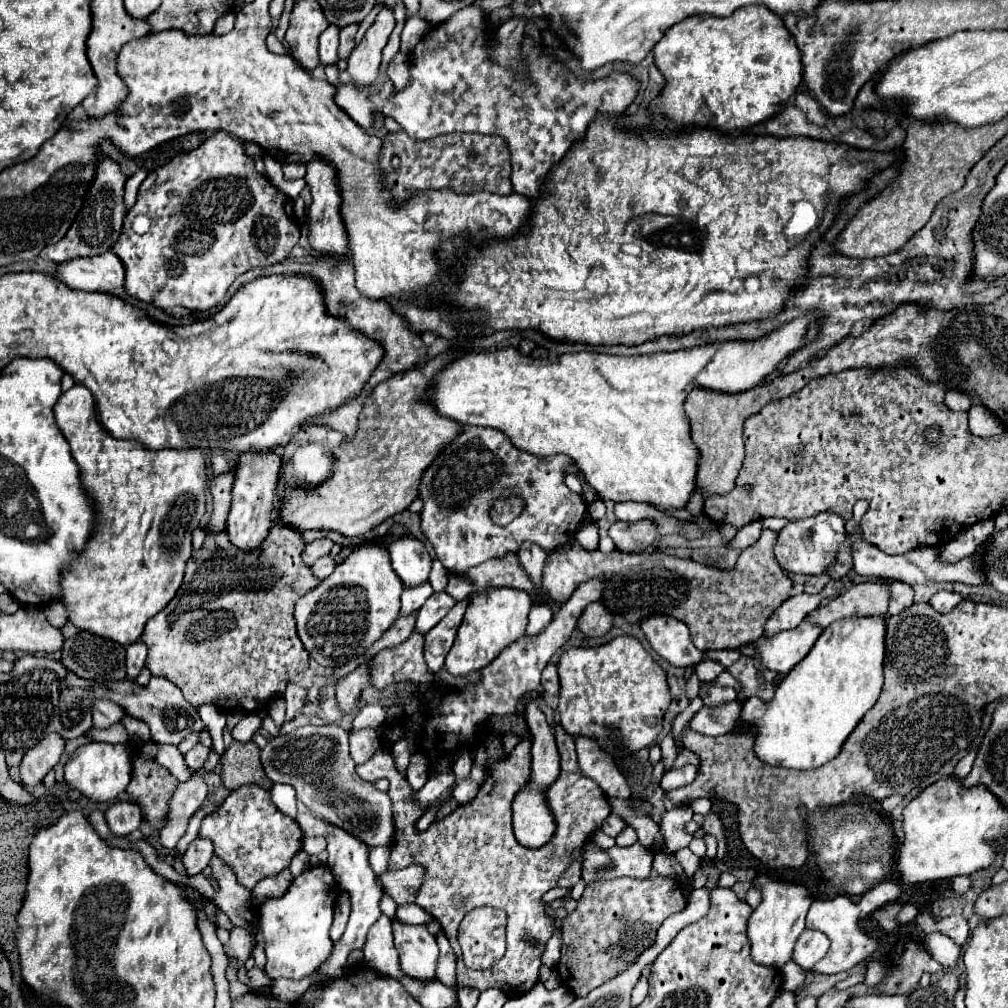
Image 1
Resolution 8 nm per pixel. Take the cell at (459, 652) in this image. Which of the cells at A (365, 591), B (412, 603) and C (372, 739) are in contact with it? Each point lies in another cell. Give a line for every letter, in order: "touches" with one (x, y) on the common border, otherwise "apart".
A: apart
B: apart
C: apart

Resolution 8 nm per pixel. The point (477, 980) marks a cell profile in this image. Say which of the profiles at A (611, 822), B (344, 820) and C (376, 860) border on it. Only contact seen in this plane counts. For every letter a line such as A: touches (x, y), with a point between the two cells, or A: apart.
A: touches (603, 820)
B: touches (393, 816)
C: touches (389, 856)

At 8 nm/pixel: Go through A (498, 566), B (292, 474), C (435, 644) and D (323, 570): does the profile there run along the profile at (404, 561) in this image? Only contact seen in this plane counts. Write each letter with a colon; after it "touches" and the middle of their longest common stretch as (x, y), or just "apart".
A: apart
B: apart
C: apart
D: apart

